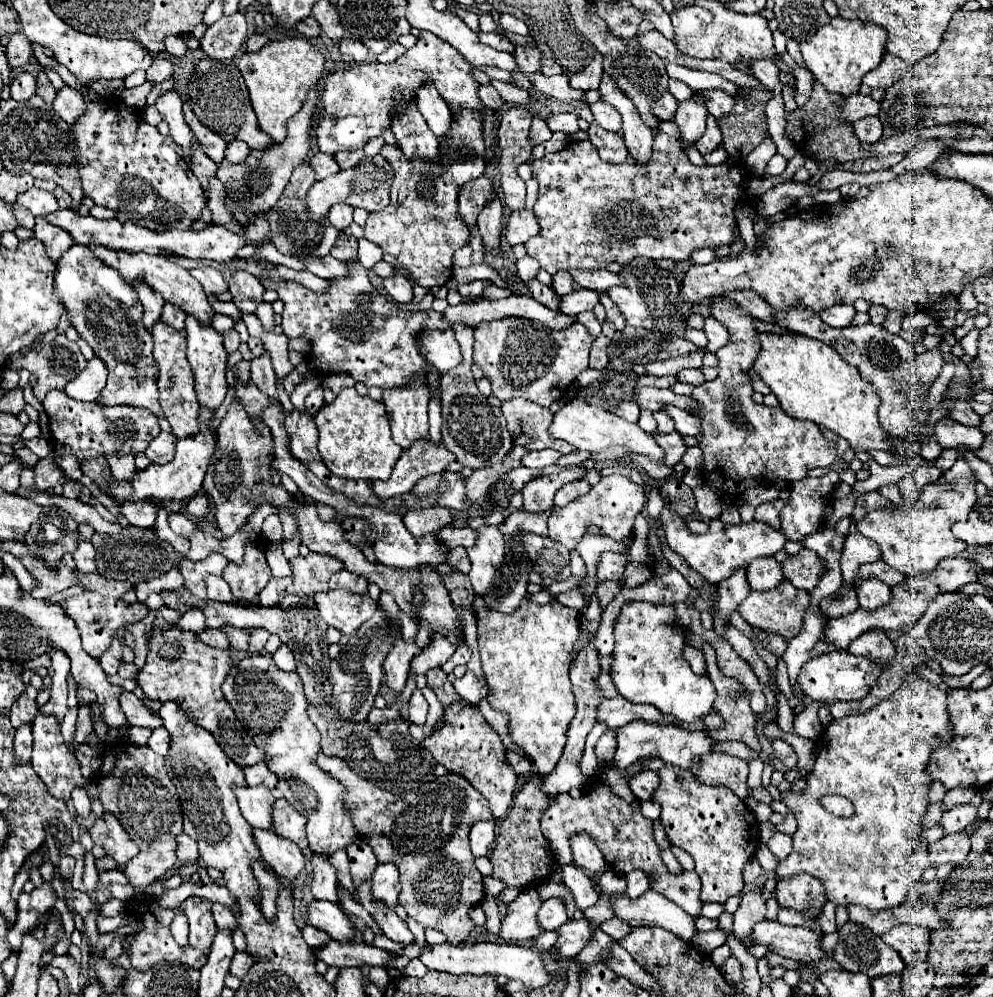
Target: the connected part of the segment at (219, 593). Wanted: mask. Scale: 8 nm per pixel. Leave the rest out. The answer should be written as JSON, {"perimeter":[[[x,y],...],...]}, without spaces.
{"perimeter":[[[216,575],[206,577],[206,591],[208,591],[208,599],[212,601],[234,601],[232,593],[230,593],[230,585]]]}

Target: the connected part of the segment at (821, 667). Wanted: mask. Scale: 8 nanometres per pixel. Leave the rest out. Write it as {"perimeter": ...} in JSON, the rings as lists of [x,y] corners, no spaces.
{"perimeter":[[[834,651],[834,653],[826,653],[826,655],[810,659],[802,667],[802,671],[798,675],[798,683],[804,691],[804,695],[808,695],[816,701],[832,701],[832,699],[860,701],[876,685],[878,675],[880,675],[880,667],[876,663],[872,663],[870,659],[850,655],[848,651]]]}

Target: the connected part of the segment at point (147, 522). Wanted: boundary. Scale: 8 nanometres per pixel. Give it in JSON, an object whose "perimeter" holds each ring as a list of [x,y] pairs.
{"perimeter":[[[126,501],[122,505],[122,515],[136,527],[152,527],[160,511],[160,501]]]}

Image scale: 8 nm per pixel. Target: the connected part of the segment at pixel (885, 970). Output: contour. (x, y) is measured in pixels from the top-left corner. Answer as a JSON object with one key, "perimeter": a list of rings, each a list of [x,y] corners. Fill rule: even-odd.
{"perimeter":[[[848,921],[840,931],[840,941],[834,949],[834,959],[846,971],[862,971],[868,977],[902,975],[904,961],[870,929]]]}

